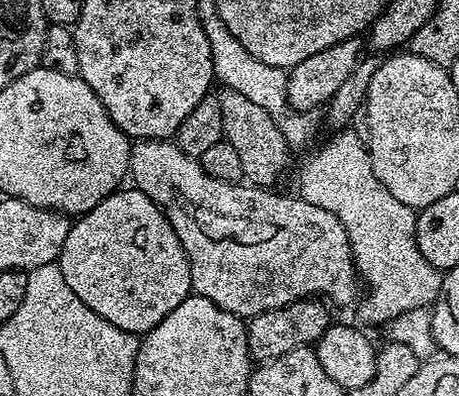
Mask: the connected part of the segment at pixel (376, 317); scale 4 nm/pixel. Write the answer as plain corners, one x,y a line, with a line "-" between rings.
342,129
337,133
339,135
332,136
303,167
300,197
312,205
320,205
320,209
328,209
328,213
332,213
344,225
350,247
354,251
357,274
365,286
366,283
370,286
370,295
363,294
357,304
358,315
366,323
387,325
402,313
416,310
417,307
429,308
439,302
443,272
424,261
424,253
420,253
416,241
415,208
401,204
385,185
377,180
367,144
351,129

